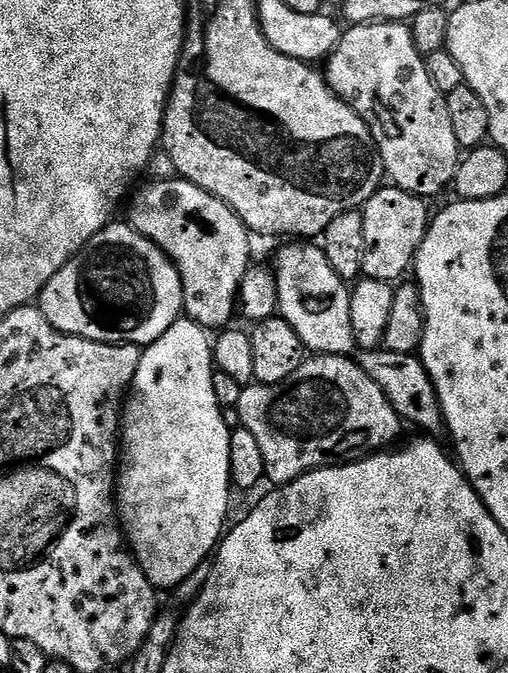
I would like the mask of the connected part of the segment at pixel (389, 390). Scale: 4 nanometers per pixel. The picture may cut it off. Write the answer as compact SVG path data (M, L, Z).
M383 348L361 349L355 353L354 359L359 367L378 383L379 388L386 394L387 400L394 406L395 412L399 414L401 421L416 424L425 431L423 432L425 435L432 438L445 435L447 428L441 412L441 404L438 402L437 391L434 390L434 384L430 382L425 367L415 353L397 354Z

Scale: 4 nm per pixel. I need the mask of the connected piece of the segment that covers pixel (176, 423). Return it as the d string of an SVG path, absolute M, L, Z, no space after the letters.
M187 318L176 320L174 326L170 326L170 330L166 330L166 334L162 334L162 338L158 338L141 351L138 370L134 374L131 389L127 393L126 403L122 408L122 459L118 464L116 481L118 519L122 525L126 543L136 558L136 564L142 570L142 574L146 574L146 578L152 583L153 588L157 590L163 590L163 588L174 590L182 582L186 582L186 578L190 578L190 574L194 574L194 570L198 570L198 566L205 564L215 553L225 535L226 525L229 523L228 499L231 498L232 492L234 493L230 466L230 442L233 429L228 428L227 422L224 421L225 409L221 408L218 398L214 398L213 341L210 336L208 340L208 336L209 333L201 324L195 324L193 320Z

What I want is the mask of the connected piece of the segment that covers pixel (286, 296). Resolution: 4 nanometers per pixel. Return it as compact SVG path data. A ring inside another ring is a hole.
M290 242L276 258L277 309L290 323L307 351L317 355L347 356L357 351L350 323L351 289L329 264L323 247L312 242Z

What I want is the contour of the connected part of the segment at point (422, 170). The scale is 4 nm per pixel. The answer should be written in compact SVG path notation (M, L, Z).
M377 22L351 25L341 35L338 46L326 61L326 67L327 84L336 96L342 97L366 122L376 148L382 153L387 179L395 187L415 196L431 198L451 185L456 176L456 167L462 159L462 149L458 146L458 138L454 138L450 110L446 110L446 96L435 88L434 82L430 82L424 57L414 46L412 29L407 23Z

